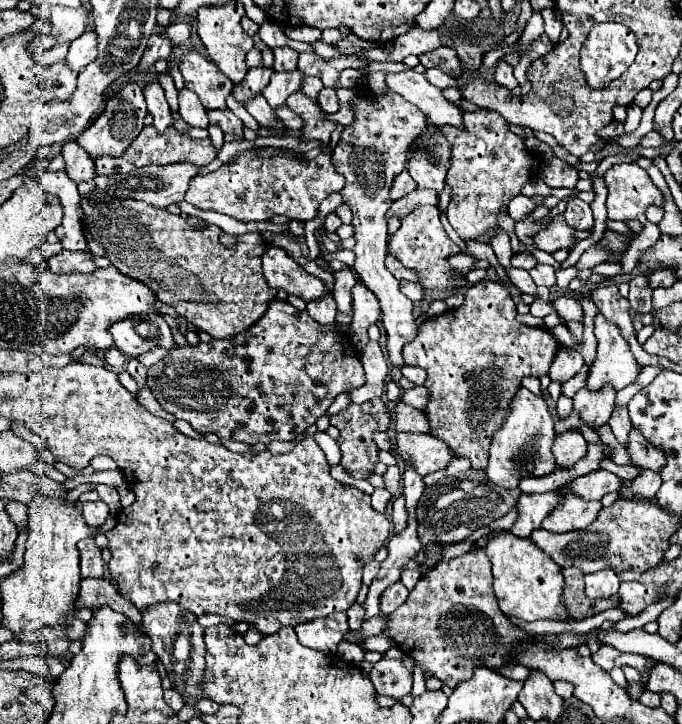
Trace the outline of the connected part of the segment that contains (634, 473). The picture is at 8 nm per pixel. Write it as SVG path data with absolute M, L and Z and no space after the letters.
M604 459L602 461L602 469L608 469L610 473L614 473L614 475L618 475L620 479L628 479L628 481L634 481L636 477L638 477L638 469L636 467L632 467L632 465L616 465L614 461L610 461L610 459Z

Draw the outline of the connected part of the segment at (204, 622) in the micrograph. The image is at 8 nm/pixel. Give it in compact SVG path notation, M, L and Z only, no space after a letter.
M202 615L202 617L198 619L198 623L200 623L202 627L210 627L210 625L220 625L220 623L224 623L224 625L236 625L238 621L228 619L228 617L220 617L220 615Z

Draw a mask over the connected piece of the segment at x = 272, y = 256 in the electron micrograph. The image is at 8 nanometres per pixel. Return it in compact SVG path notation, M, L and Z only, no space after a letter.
M268 245L266 255L262 257L262 271L266 283L274 289L284 289L286 293L300 295L304 301L320 299L328 293L328 287L306 273L284 249Z

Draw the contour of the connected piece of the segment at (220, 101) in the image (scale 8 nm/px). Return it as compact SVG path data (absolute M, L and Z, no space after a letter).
M188 51L180 57L180 73L184 75L184 81L186 81L186 87L190 91L194 91L200 99L200 103L206 107L206 109L226 109L226 97L232 93L232 87L234 83L206 57L202 57L200 53L196 51Z

